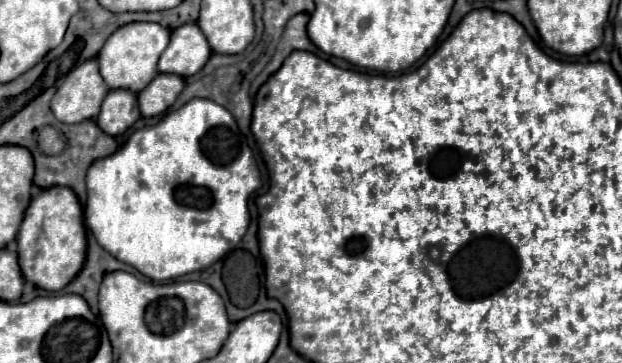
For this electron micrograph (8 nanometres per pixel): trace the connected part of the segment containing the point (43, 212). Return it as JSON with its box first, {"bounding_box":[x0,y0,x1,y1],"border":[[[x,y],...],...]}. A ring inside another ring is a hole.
{"bounding_box":[17,186,87,290],"border":[[[53,186],[31,200],[23,224],[17,234],[17,256],[21,274],[27,282],[43,290],[65,288],[83,268],[87,254],[87,238],[83,226],[83,210],[71,188]]]}

